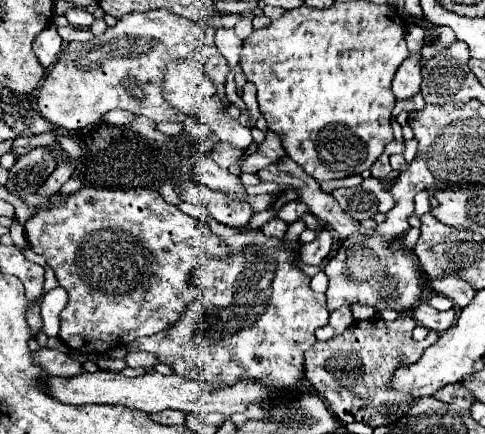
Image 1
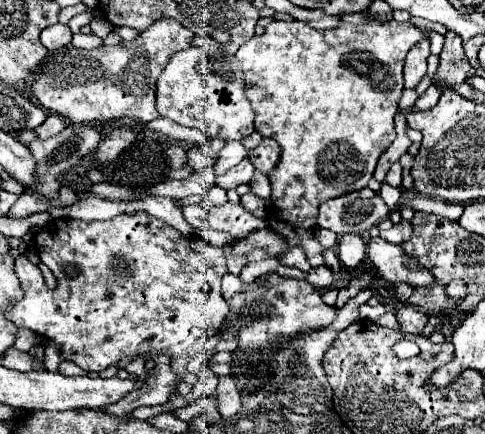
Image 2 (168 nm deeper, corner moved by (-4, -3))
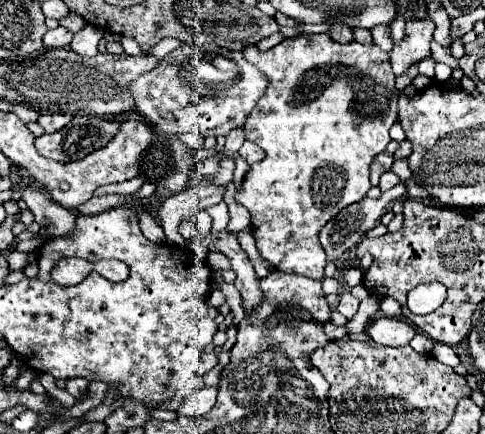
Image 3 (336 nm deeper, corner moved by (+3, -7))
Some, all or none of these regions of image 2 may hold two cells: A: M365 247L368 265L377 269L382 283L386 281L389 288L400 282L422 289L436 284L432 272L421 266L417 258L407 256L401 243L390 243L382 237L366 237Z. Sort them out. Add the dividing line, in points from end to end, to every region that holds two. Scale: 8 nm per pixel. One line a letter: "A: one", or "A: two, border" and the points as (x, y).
A: one

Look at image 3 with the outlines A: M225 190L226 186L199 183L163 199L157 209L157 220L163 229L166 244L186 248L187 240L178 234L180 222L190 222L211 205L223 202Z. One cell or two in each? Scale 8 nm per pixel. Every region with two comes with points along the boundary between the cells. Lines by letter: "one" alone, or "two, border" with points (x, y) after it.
A: one

